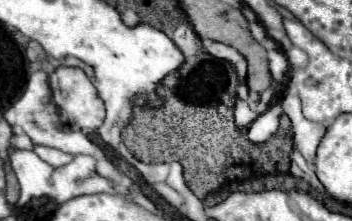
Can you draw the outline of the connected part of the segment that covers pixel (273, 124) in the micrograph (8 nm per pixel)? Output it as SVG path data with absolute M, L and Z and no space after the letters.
M272 104L264 114L260 114L250 124L248 138L250 138L250 142L260 144L260 142L266 142L272 134L276 134L276 130L278 130L278 116L274 114L274 104Z

